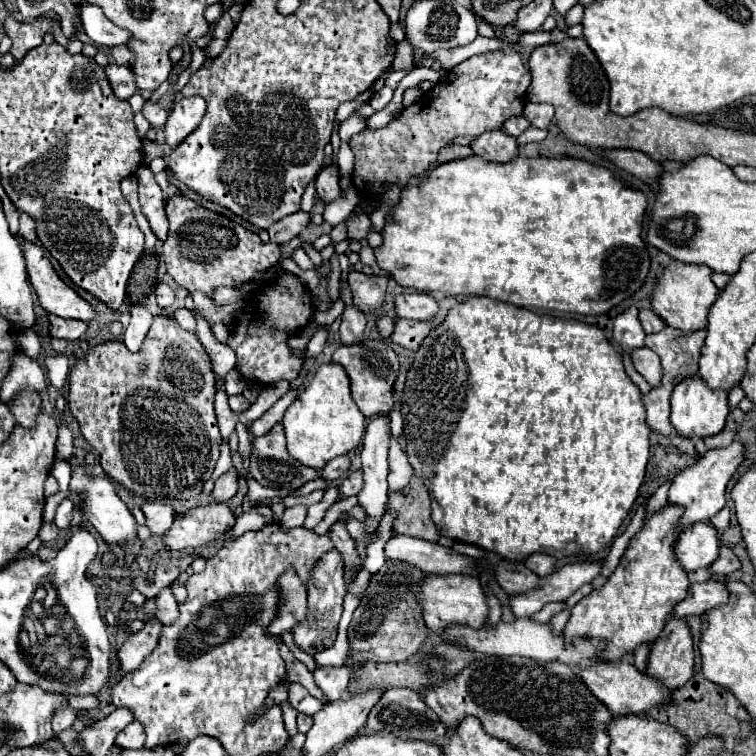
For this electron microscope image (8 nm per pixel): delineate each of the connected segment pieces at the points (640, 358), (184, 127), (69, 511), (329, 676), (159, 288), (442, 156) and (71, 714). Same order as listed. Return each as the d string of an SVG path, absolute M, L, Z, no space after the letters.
M638 347L632 351L632 363L636 367L636 371L652 385L656 387L662 379L662 367L660 367L660 359L658 355L654 355L648 347Z
M184 97L174 105L174 111L170 113L166 127L164 127L164 139L174 149L178 147L180 139L190 135L194 127L202 121L202 115L206 113L206 103L202 97Z
M64 499L58 507L56 507L56 513L54 513L54 523L58 529L66 529L70 525L70 521L73 518L74 505Z
M316 667L314 681L330 701L336 701L346 691L350 667Z
M158 283L156 285L156 303L160 307L168 307L174 303L174 291L172 287L168 287L166 283Z
M446 145L440 153L438 153L438 161L436 163L446 163L452 159L462 159L462 157L470 157L474 155L474 151L470 147L462 147L462 145Z
M60 707L58 715L52 715L52 729L54 729L54 733L60 733L62 729L72 727L74 719L76 719L76 711L72 707Z

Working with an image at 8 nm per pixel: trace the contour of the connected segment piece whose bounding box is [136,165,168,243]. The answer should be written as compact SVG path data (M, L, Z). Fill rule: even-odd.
M142 165L136 175L138 175L138 197L142 213L146 215L150 229L158 237L158 243L164 243L168 237L168 217L164 213L162 189L154 181L154 175L148 169L148 165Z

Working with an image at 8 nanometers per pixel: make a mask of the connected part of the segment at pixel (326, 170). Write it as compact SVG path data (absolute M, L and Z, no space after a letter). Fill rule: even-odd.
M328 163L326 167L322 167L322 171L316 177L316 191L322 197L324 203L334 201L340 195L340 171L336 163Z

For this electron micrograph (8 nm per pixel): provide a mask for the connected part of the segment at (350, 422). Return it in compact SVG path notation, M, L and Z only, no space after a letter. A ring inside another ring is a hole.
M338 363L320 365L308 385L286 409L282 425L288 439L288 453L302 465L322 471L330 459L346 455L362 443L364 421L366 417L350 397L350 379L344 367Z

